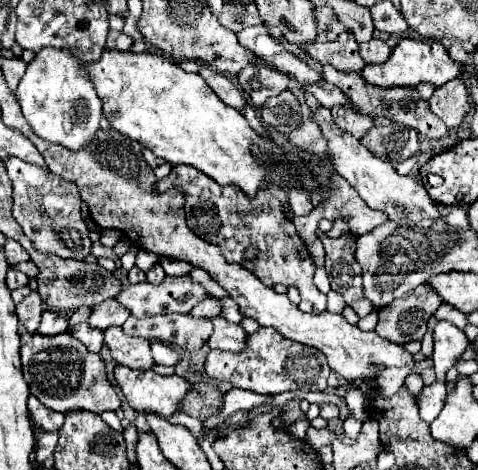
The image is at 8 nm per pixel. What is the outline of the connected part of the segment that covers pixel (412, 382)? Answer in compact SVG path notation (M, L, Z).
M412 373L410 374L404 382L407 390L412 393L415 397L419 395L422 388L424 387L423 379L420 374Z

